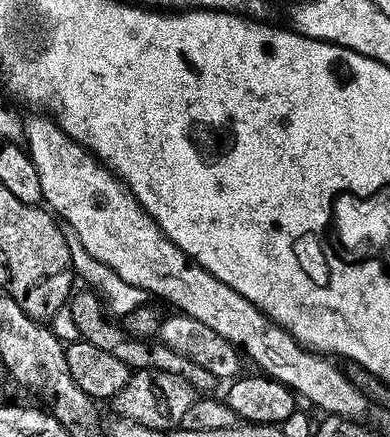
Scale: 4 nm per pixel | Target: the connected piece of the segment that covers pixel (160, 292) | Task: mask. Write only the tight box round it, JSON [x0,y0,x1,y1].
[24,118,367,420]

